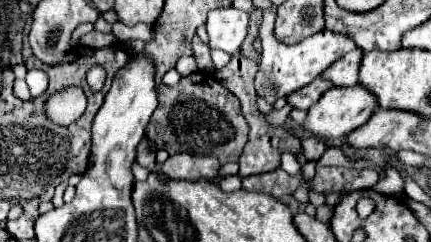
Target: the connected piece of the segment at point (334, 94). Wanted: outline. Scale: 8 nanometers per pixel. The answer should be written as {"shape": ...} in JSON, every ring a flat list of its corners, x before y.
{"shape":[[362,85,332,87,332,89,328,89,328,93,324,93,324,97,320,97,320,101,316,101,316,105,312,105,312,109,308,109,302,129,306,129,308,133,312,133,316,137,336,139,336,137,344,137,350,131,354,131,356,127,364,125,374,111,376,111,376,97]]}

